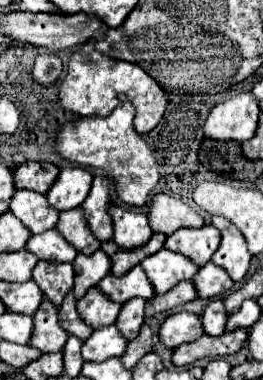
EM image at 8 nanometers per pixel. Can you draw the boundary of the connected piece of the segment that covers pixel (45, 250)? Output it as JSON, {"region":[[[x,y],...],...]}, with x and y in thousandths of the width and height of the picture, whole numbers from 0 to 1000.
{"region":[[[213,600],[114,621],[114,632],[99,637],[99,658],[122,663],[144,684],[175,689],[274,689],[297,668],[289,658],[274,658],[274,647],[259,647],[259,637],[243,637],[243,626],[228,626]]]}

